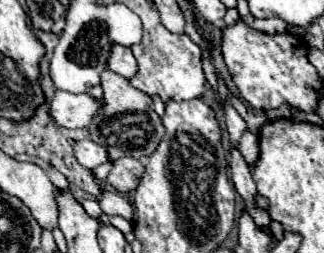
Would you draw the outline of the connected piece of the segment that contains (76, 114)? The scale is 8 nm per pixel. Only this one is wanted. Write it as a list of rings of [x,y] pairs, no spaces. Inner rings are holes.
[[[56,91],[48,107],[48,115],[52,117],[52,121],[58,127],[66,129],[86,127],[96,111],[98,111],[96,99],[88,97],[86,93],[74,95],[68,91]]]

